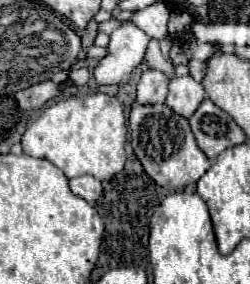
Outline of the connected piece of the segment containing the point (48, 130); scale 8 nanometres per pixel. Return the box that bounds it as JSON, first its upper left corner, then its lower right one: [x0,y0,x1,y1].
[23,93,127,181]

